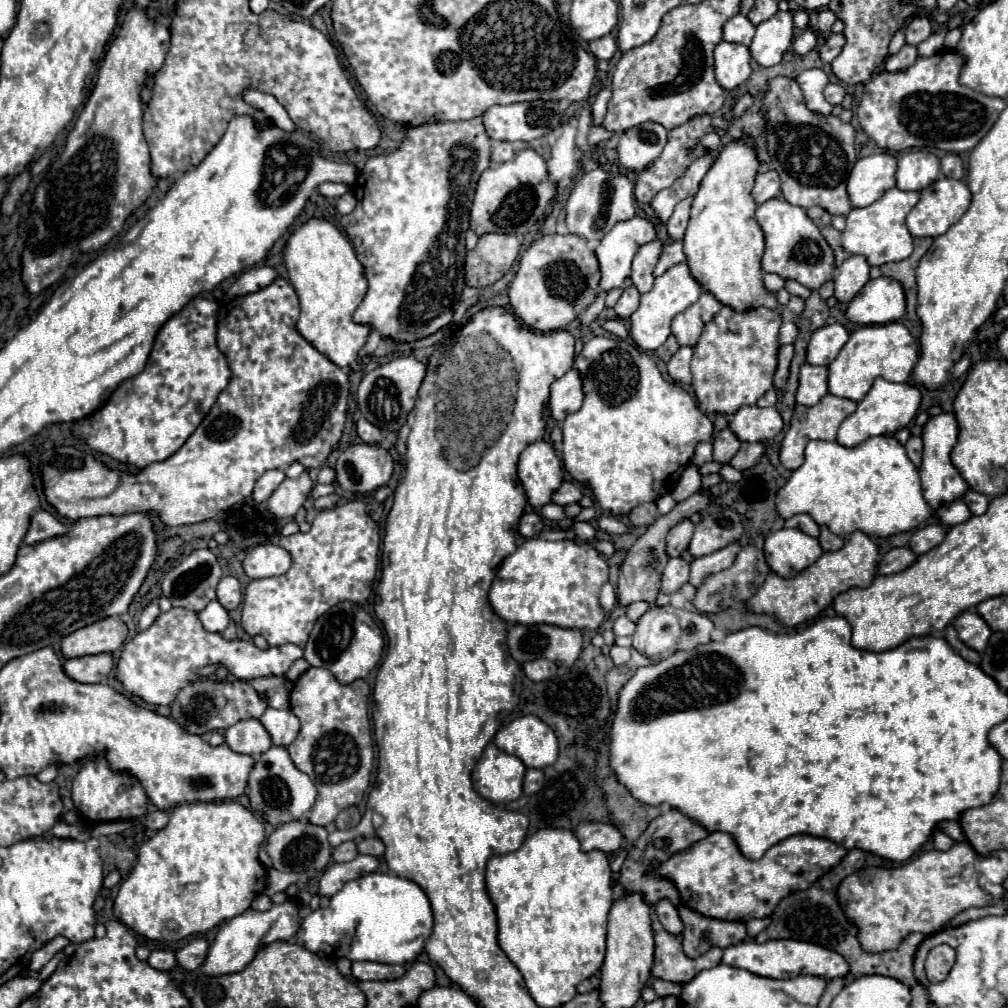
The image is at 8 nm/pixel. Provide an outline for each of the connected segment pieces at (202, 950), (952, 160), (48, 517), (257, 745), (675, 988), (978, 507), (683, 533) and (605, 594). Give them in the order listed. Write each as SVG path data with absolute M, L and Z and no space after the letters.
M196 938L176 952L176 960L184 970L196 970L206 960L206 954L208 954L208 940Z
M946 154L942 160L940 160L940 168L942 168L942 174L946 178L956 178L960 180L962 174L964 174L964 168L962 168L962 160L958 154Z
M36 510L30 518L30 526L28 532L24 536L24 544L36 544L54 536L64 534L68 528L50 512L46 510Z
M240 720L240 724L226 730L224 740L234 752L250 756L260 756L272 746L270 734L260 720Z
M654 980L652 982L652 988L656 990L658 996L678 996L682 986L680 984L672 984L672 982L666 982L666 980Z
M968 490L962 500L966 502L966 506L970 508L970 512L972 512L974 516L984 514L984 512L988 510L988 502L990 502L988 496L984 496L984 494L980 494L980 492L974 492L974 490Z
M682 520L680 524L676 524L668 532L668 536L666 536L666 552L668 552L670 558L680 556L688 548L692 532L694 532L694 524L690 520Z
M606 582L600 590L600 604L606 612L610 612L616 606L616 594L614 594L614 588L612 588L610 582Z

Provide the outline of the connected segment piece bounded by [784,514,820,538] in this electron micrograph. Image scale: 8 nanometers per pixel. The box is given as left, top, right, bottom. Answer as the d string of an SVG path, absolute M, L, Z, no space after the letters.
M796 514L796 516L792 516L792 518L788 518L784 522L784 526L786 528L800 528L802 532L808 532L808 536L816 536L816 538L820 534L818 524L808 514Z

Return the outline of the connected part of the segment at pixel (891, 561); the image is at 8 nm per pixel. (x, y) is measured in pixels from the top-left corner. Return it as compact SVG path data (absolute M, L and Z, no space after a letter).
M892 548L884 558L882 562L878 564L878 572L880 574L896 574L896 572L902 572L906 570L908 566L914 564L918 556L910 550L910 548Z

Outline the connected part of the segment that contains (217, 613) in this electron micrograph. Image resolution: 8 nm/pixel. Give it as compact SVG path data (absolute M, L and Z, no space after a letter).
M212 600L212 604L208 604L208 608L204 608L204 610L200 610L198 616L200 616L204 630L208 630L208 632L222 632L230 622L228 612L220 606L218 600Z

